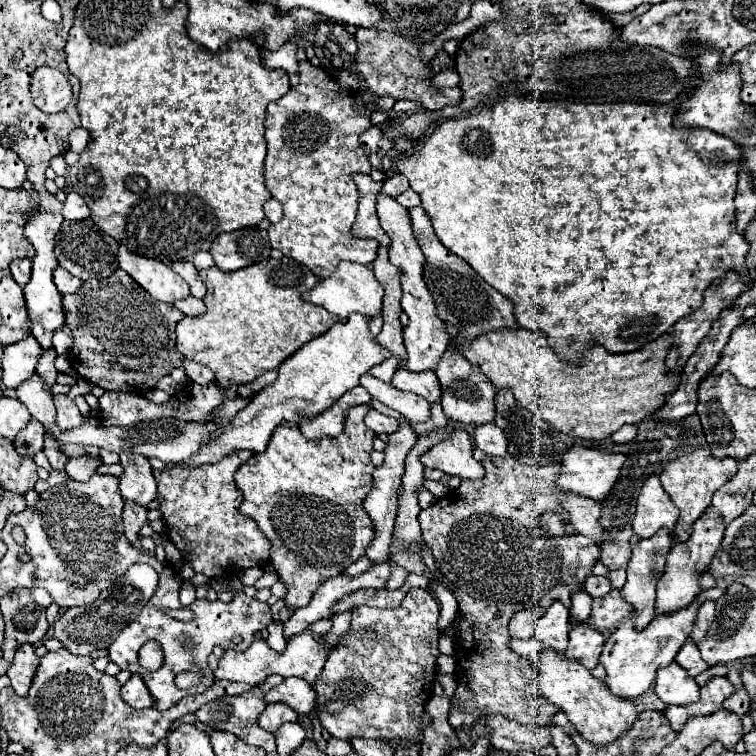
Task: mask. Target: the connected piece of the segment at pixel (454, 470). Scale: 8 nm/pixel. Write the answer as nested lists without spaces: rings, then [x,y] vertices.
[[[453,430],[447,440],[441,440],[433,448],[429,448],[429,452],[425,452],[419,460],[425,468],[437,468],[441,472],[447,472],[449,476],[469,480],[485,476],[481,462],[473,458],[471,438],[465,430]]]

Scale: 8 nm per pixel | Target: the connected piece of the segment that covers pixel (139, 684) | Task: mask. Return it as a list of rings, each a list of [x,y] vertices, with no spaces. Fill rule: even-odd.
[[[135,674],[121,686],[121,698],[131,708],[149,708],[151,706],[151,696],[147,692],[147,686],[143,684],[141,676],[135,676]]]

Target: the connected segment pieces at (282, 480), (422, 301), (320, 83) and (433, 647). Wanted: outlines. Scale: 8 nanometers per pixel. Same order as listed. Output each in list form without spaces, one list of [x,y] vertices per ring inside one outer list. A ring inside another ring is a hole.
[[[369,404],[351,406],[345,412],[343,432],[337,438],[323,436],[319,440],[309,440],[297,430],[297,424],[283,422],[273,432],[273,438],[265,452],[255,454],[253,462],[245,462],[235,472],[237,488],[243,492],[245,500],[241,504],[241,512],[255,518],[261,532],[271,542],[269,562],[279,574],[281,582],[289,588],[285,594],[285,604],[289,610],[297,610],[307,606],[315,594],[315,590],[331,576],[341,574],[347,566],[351,566],[365,548],[373,540],[373,522],[369,514],[363,510],[363,500],[373,486],[373,462],[369,458],[373,450],[375,432],[371,432],[363,424],[363,416],[371,410]]]
[[[379,192],[377,196],[377,216],[381,222],[381,228],[387,232],[391,238],[389,246],[389,260],[395,264],[401,272],[401,308],[409,316],[409,324],[403,328],[403,344],[407,350],[407,370],[411,372],[423,372],[423,370],[435,370],[445,348],[449,346],[449,336],[443,332],[443,320],[437,316],[437,308],[433,302],[433,296],[423,280],[423,266],[425,266],[425,256],[413,238],[411,224],[409,224],[409,212],[395,202],[395,198]]]
[[[309,60],[299,62],[299,84],[291,88],[283,98],[271,102],[265,114],[265,142],[267,142],[267,156],[265,156],[265,184],[273,198],[283,204],[283,220],[279,224],[269,226],[269,240],[271,246],[281,250],[287,258],[297,260],[299,264],[307,266],[321,278],[333,276],[335,268],[341,262],[359,262],[363,266],[371,264],[377,256],[379,242],[373,238],[357,238],[351,234],[351,226],[357,214],[357,200],[359,192],[353,184],[351,174],[371,172],[371,162],[359,144],[359,136],[371,128],[369,116],[375,110],[375,98],[369,92],[353,96],[351,92],[343,90],[337,78],[329,76],[321,66],[313,66]],[[361,100],[363,112],[355,108],[355,102]]]
[[[411,590],[395,610],[357,606],[351,610],[351,630],[327,656],[327,664],[313,686],[317,692],[317,714],[323,728],[341,740],[375,738],[389,744],[421,744],[419,718],[423,704],[433,694],[437,674],[437,630],[439,606],[429,590]],[[360,629],[371,629],[385,640],[373,642]]]

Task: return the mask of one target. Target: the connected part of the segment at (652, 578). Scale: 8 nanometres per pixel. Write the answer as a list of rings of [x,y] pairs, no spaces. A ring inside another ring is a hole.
[[[657,532],[653,538],[647,538],[647,540],[639,540],[639,536],[633,536],[631,548],[633,548],[633,556],[627,566],[627,582],[621,588],[621,594],[623,594],[623,600],[633,606],[635,630],[643,630],[655,618],[655,586],[659,582],[659,576],[663,576],[665,572],[667,554],[673,548],[673,544],[667,532]]]

